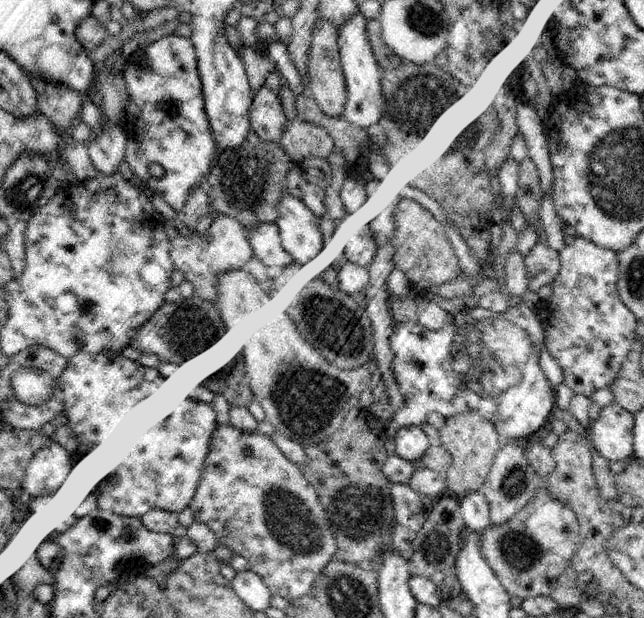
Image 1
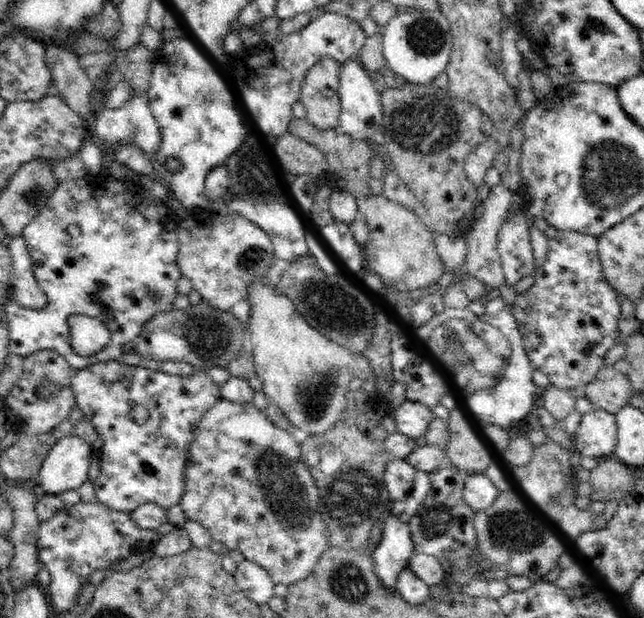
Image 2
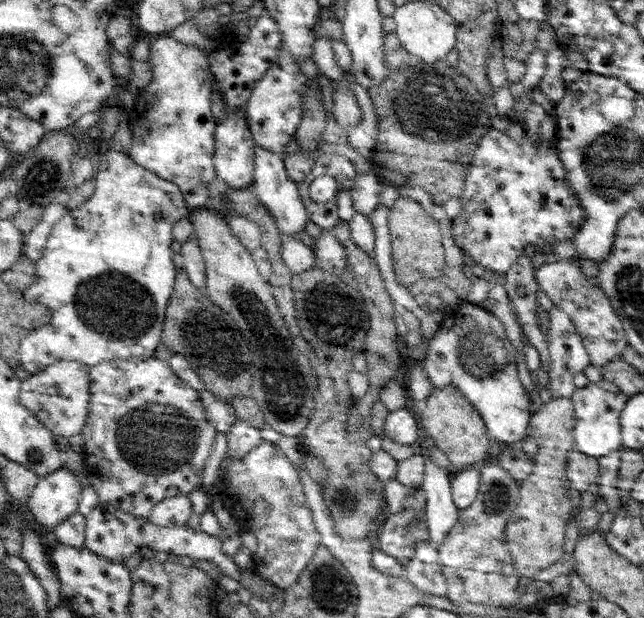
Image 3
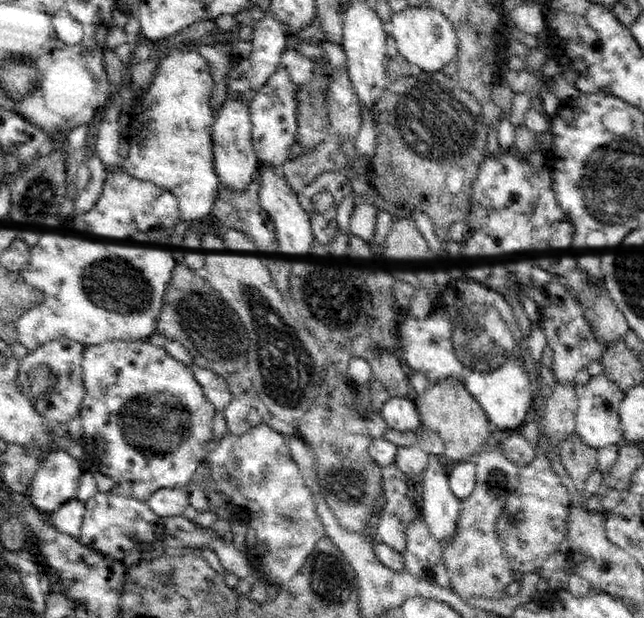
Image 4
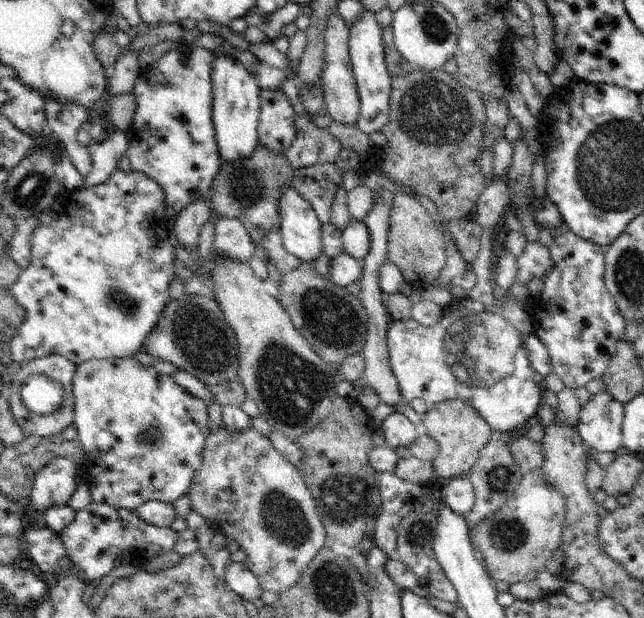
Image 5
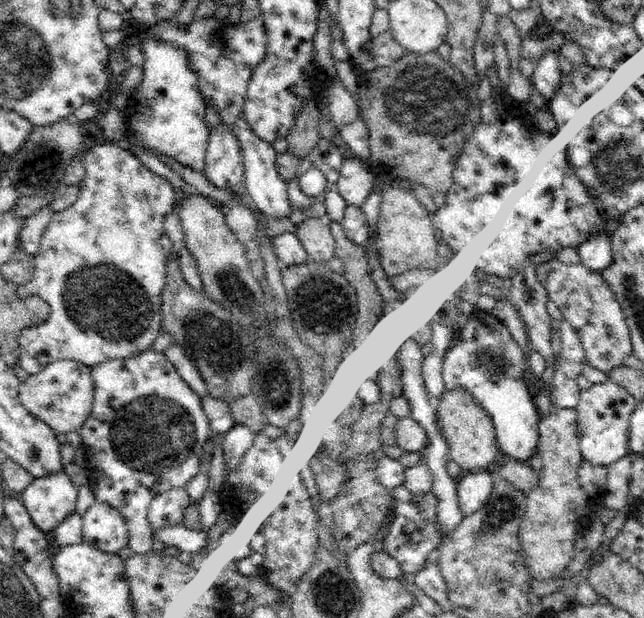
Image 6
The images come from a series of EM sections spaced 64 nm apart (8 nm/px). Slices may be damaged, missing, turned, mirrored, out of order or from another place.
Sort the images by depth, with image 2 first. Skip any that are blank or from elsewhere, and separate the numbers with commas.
2, 1, 5, 4, 3, 6

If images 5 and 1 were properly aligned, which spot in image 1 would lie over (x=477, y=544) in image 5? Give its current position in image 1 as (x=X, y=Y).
(x=493, y=559)

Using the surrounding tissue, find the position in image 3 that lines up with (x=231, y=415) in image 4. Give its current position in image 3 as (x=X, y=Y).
(x=231, y=431)

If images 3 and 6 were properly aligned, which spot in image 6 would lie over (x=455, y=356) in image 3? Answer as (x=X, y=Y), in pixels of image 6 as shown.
(x=465, y=364)

